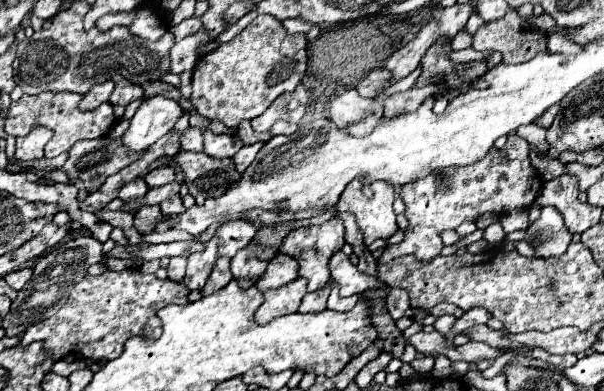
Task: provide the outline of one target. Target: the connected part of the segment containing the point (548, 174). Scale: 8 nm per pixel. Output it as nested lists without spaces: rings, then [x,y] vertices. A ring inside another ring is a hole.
[[[530,146],[529,152],[531,163],[539,172],[539,175],[544,181],[553,180],[566,173],[565,166],[557,159],[541,159],[533,146]]]

